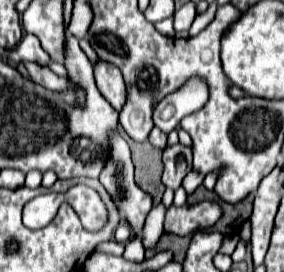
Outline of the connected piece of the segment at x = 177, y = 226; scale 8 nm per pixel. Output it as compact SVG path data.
M202 201L196 205L184 205L184 207L170 207L166 211L164 229L166 233L174 235L188 235L200 229L212 227L222 215L222 209L214 201Z

